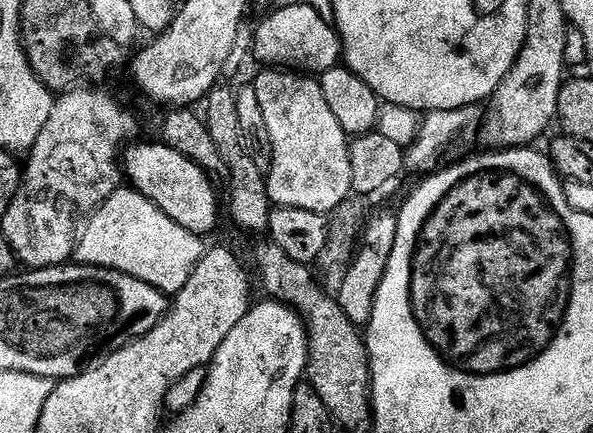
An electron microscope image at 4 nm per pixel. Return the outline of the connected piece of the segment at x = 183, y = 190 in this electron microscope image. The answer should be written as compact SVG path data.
M162 141L143 142L140 146L131 144L126 147L121 158L121 170L130 185L141 196L145 196L169 220L173 220L181 228L200 236L207 233L219 222L219 198L215 195L212 178L193 160L181 156L173 148Z

